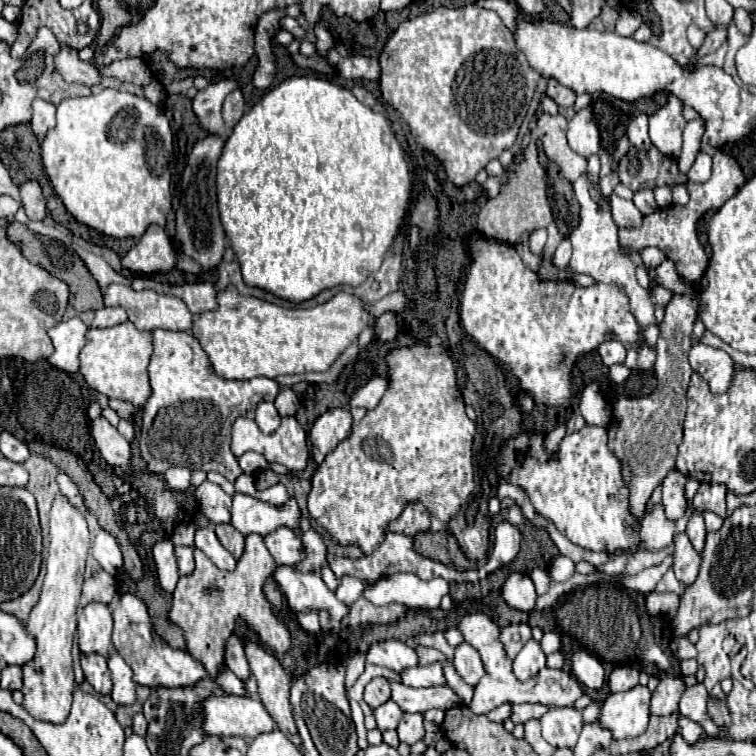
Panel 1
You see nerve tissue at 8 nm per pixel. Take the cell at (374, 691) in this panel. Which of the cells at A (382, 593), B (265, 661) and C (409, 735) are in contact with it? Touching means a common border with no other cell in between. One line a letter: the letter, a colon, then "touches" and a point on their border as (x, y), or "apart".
A: apart
B: apart
C: apart

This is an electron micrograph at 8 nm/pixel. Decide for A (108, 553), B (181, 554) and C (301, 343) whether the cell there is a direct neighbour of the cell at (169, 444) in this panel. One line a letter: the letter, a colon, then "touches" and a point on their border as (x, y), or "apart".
A: apart
B: apart
C: touches (216, 373)

